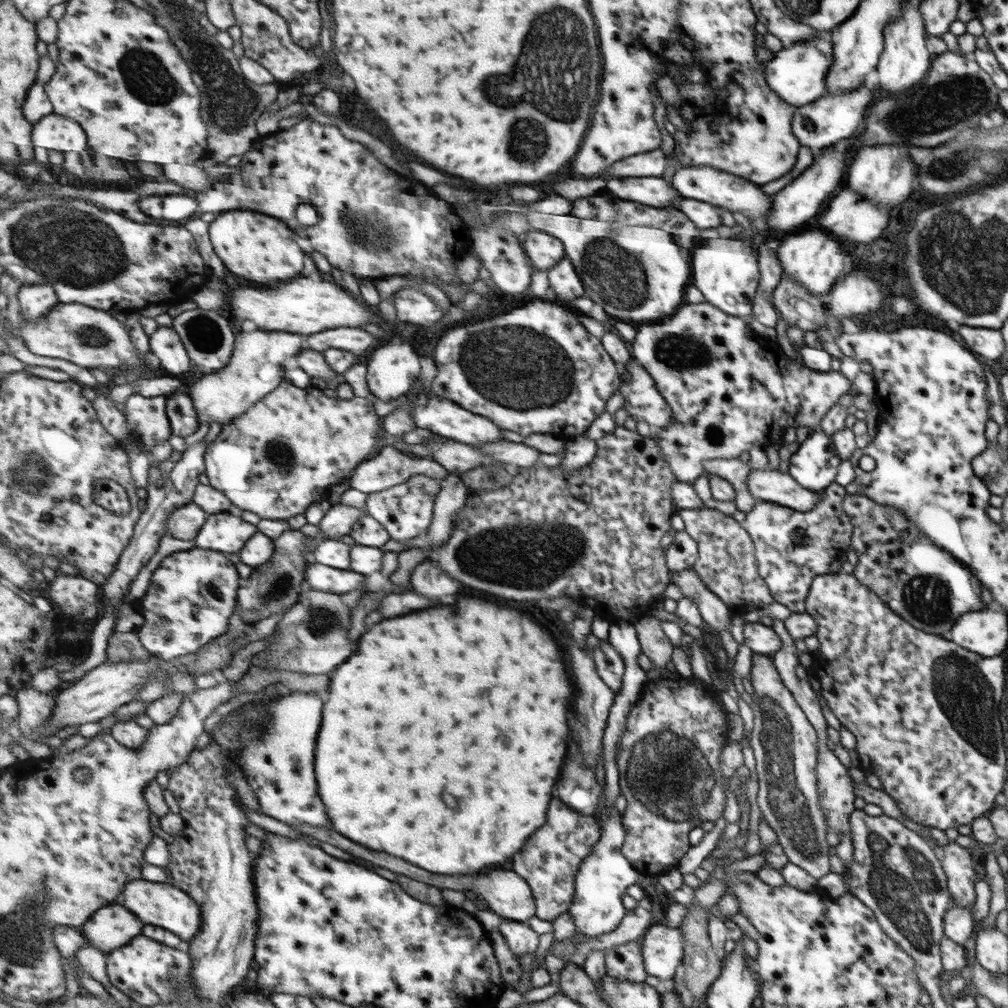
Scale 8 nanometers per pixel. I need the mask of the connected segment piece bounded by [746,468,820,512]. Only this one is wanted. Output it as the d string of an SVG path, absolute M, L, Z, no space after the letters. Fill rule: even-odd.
M768 468L750 469L746 478L746 487L754 498L785 505L787 508L797 509L797 512L811 510L818 501L820 493L801 488L788 473Z

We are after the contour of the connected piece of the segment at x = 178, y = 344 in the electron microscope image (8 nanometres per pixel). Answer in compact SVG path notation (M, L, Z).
M173 326L158 327L149 337L154 358L160 367L171 374L183 374L189 372L189 368L195 370L188 350Z

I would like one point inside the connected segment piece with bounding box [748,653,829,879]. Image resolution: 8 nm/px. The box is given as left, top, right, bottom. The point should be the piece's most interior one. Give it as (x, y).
(783, 741)

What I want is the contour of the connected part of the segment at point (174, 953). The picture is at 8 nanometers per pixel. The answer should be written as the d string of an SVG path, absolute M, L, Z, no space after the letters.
M141 934L110 953L107 957L109 978L113 986L125 992L132 1001L143 1006L157 1006L171 1002L198 1002L198 986L192 977L193 961L190 952L165 946L153 937Z

